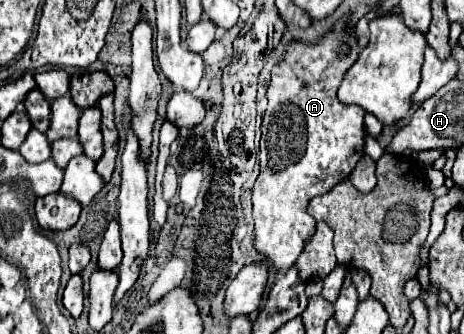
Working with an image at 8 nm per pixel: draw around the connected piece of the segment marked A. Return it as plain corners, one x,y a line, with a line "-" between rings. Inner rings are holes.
343,17
317,43
303,43
295,39
289,41
281,59
271,69
271,83
267,89
269,105
261,123
261,173
253,187
253,219
255,247
259,253
267,255
277,269
289,269
315,233
315,219
307,213
309,201
315,195
329,193
337,183
345,181
359,159
365,155
365,113
359,107
343,105
337,99
337,87
341,85
351,65
357,61
359,53
361,47
357,43
355,27
351,27
349,19

